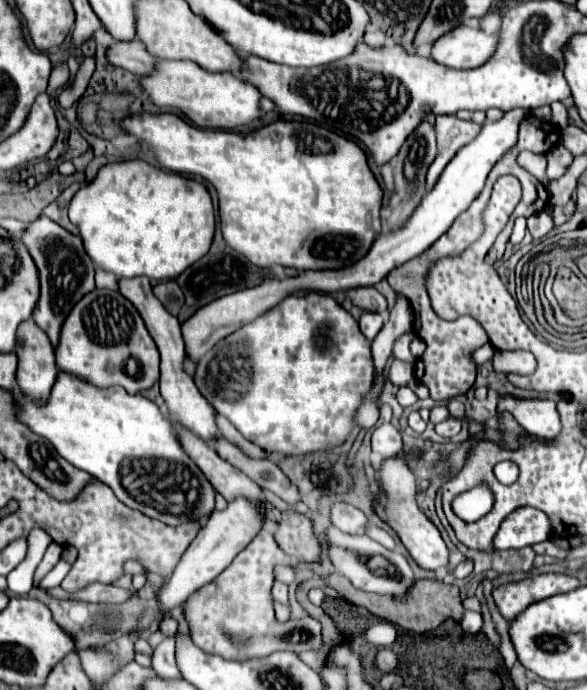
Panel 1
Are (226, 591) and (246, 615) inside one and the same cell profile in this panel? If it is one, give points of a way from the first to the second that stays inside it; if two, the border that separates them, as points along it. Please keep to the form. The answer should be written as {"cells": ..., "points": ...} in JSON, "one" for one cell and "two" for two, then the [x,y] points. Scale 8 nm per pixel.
{"cells":"one","points":[[237,600]]}

